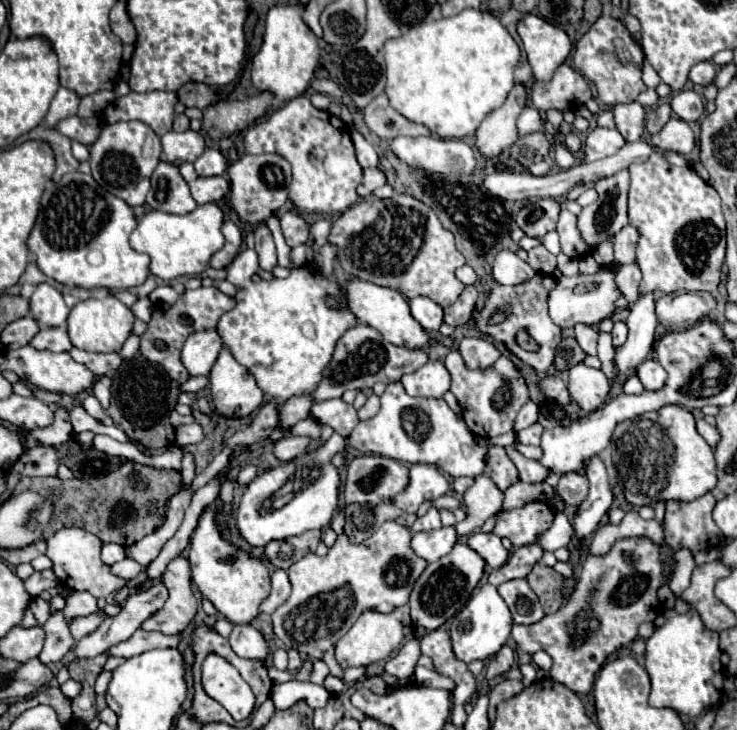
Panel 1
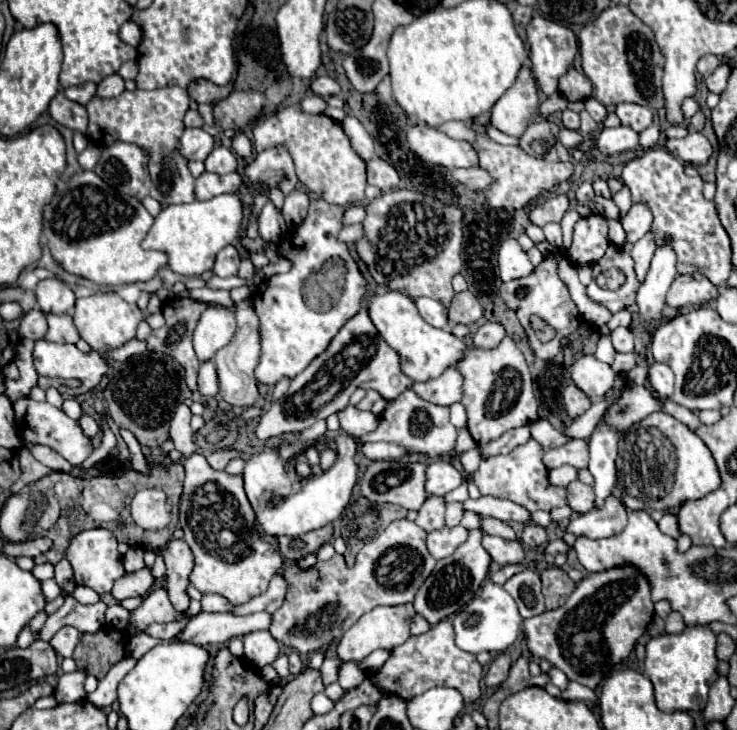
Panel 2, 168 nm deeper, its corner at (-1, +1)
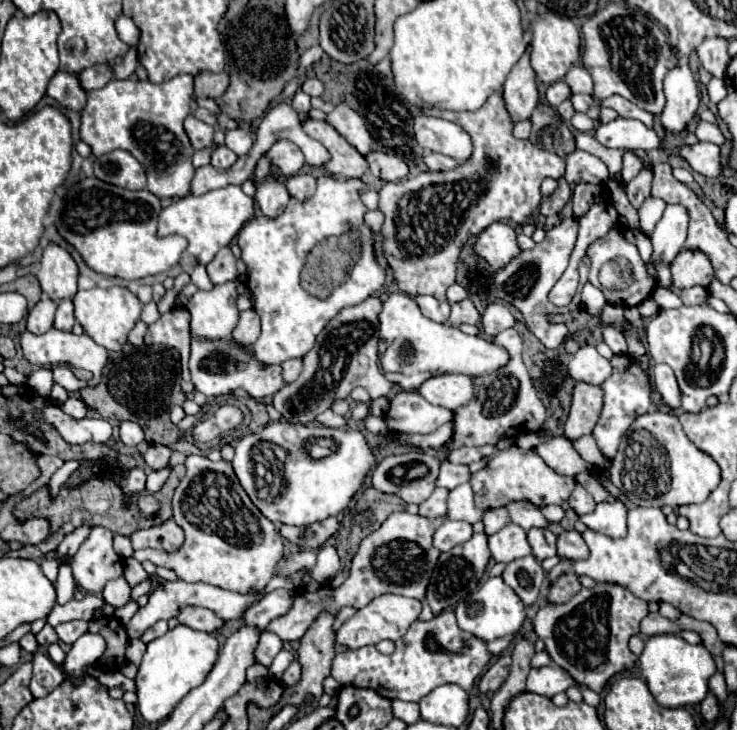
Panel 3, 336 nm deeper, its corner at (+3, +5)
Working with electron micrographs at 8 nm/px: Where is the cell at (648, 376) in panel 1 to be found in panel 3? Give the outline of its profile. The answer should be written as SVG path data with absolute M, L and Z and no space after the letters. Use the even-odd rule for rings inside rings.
M656 364L652 368L652 380L654 380L654 386L656 390L662 394L664 402L676 410L680 408L680 400L682 400L682 392L678 388L678 382L676 382L676 376L672 372L672 368L668 364Z

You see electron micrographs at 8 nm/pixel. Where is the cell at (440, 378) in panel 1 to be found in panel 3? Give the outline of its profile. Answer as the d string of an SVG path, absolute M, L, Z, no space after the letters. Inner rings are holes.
M444 374L444 376L434 376L426 380L426 384L422 384L418 392L430 404L456 410L474 398L474 384L470 376Z

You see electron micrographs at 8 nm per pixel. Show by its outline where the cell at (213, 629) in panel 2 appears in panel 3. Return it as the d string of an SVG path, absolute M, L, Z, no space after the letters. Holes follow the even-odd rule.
M278 588L270 594L266 594L256 606L248 608L248 612L244 614L242 620L246 624L254 624L260 630L264 630L270 620L274 620L278 616L284 616L292 608L292 598L294 598L294 590Z

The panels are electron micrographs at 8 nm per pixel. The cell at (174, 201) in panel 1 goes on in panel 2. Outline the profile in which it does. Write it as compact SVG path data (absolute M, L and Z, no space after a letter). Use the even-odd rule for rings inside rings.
M166 86L166 88L158 88L158 90L152 90L152 92L146 92L146 90L134 90L134 92L122 92L120 96L116 98L110 98L110 100L104 100L104 98L98 98L94 96L88 104L86 104L86 110L88 110L88 116L90 116L90 124L88 124L88 138L96 144L102 142L114 142L116 138L118 140L126 140L126 142L134 142L134 136L142 136L140 140L140 146L146 148L146 152L150 152L150 178L152 178L152 186L150 186L150 196L154 200L160 202L162 208L166 206L172 206L172 204L184 204L184 202L194 202L196 196L194 196L194 178L190 176L190 170L186 166L186 160L180 156L178 152L178 136L182 134L184 130L184 124L182 124L182 116L186 114L188 110L188 92L184 88L178 88L178 86Z

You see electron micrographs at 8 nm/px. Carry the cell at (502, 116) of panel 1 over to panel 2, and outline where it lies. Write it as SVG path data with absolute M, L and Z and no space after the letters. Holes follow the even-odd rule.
M522 68L514 86L492 106L490 124L504 134L520 138L538 110L538 90L528 68Z

